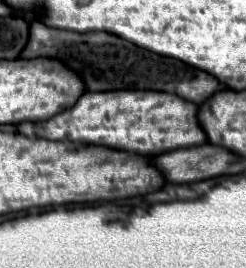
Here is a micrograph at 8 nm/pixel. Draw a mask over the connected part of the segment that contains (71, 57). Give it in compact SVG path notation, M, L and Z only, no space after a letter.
M42 23L30 25L30 37L26 47L20 53L22 59L58 59L68 69L78 73L82 79L86 91L114 91L114 89L152 89L152 91L164 91L174 93L186 101L202 103L212 93L226 89L218 79L212 75L190 67L178 59L162 57L156 53L150 53L146 49L140 49L132 45L130 41L110 35L110 33L74 33L74 31L62 31L44 27Z

